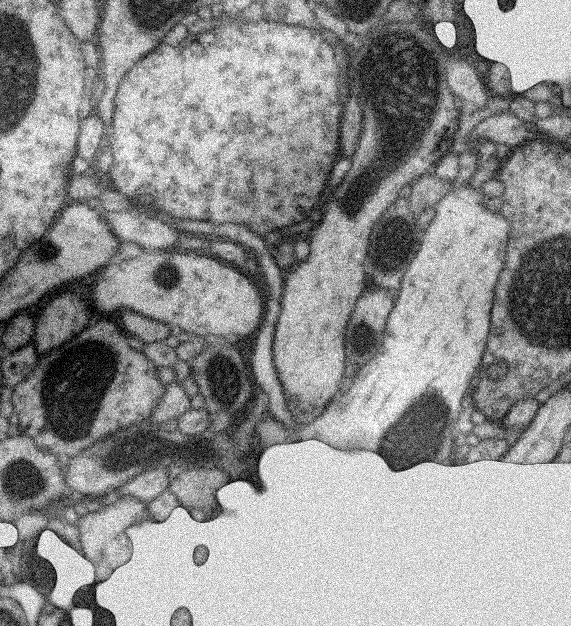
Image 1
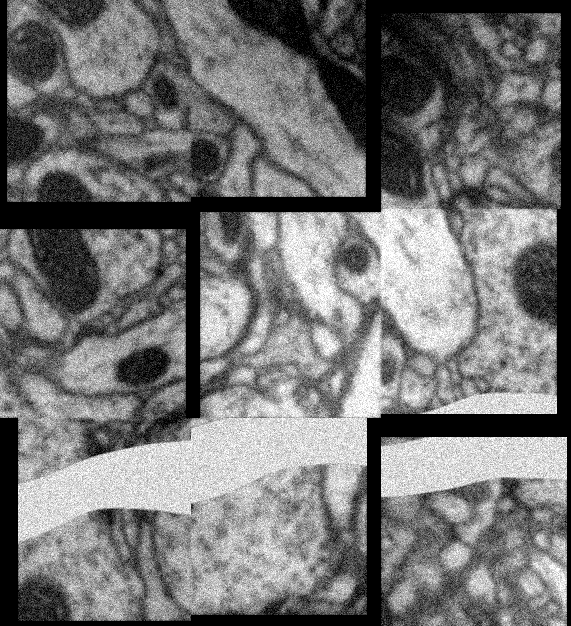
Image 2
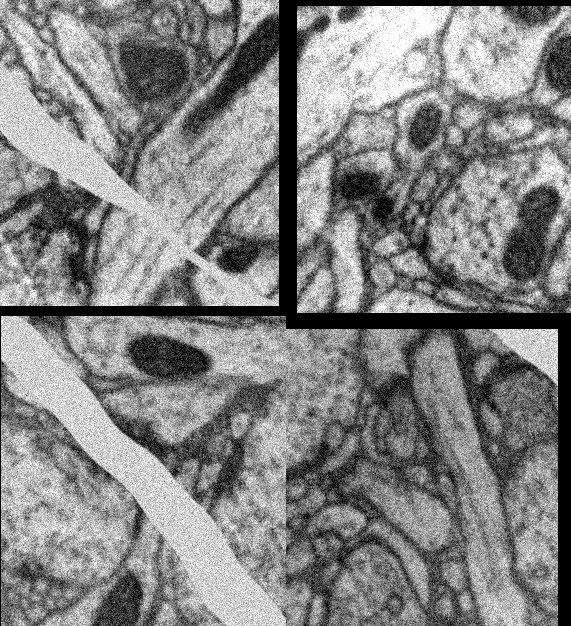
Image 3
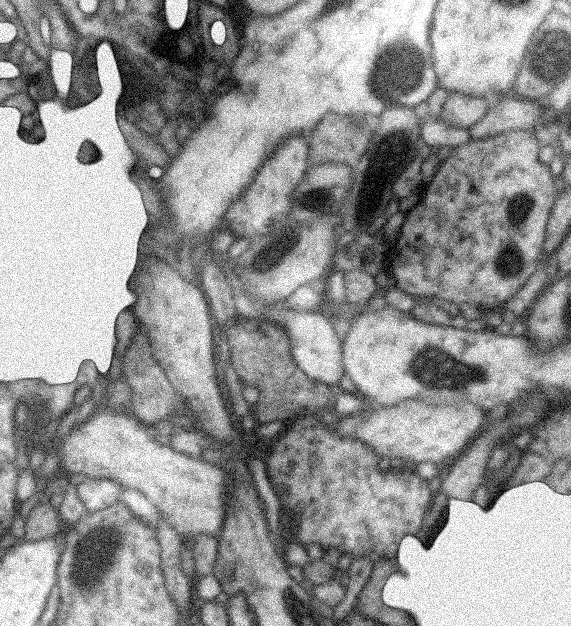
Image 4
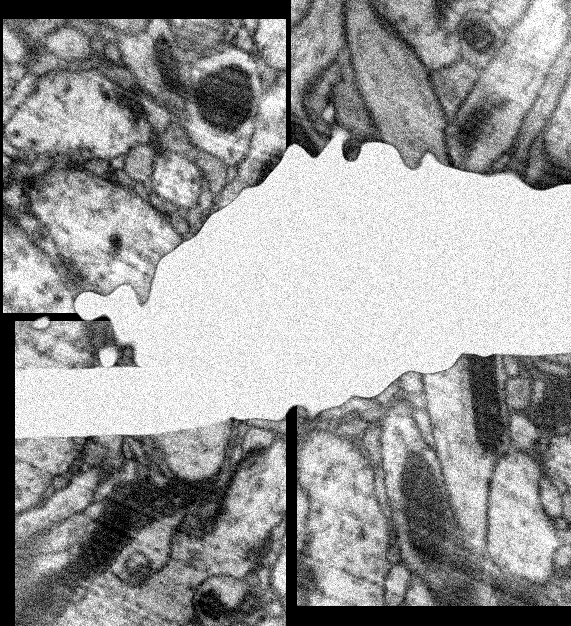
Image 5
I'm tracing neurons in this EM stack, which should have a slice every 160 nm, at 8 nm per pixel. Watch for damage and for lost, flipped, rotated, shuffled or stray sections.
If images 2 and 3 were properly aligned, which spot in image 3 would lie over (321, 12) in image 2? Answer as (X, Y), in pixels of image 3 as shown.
(237, 25)

